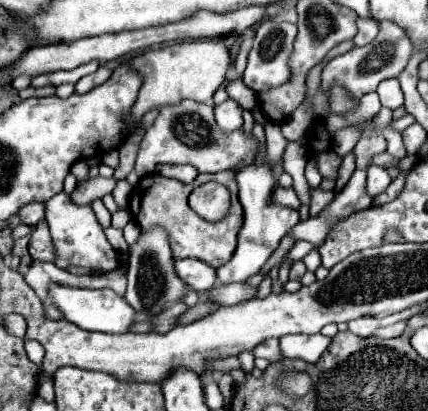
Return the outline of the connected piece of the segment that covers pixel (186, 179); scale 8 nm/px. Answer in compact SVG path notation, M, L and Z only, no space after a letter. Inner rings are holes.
M161 165L157 169L157 173L171 177L171 179L177 179L181 183L191 183L197 177L195 167L191 167L191 165Z

